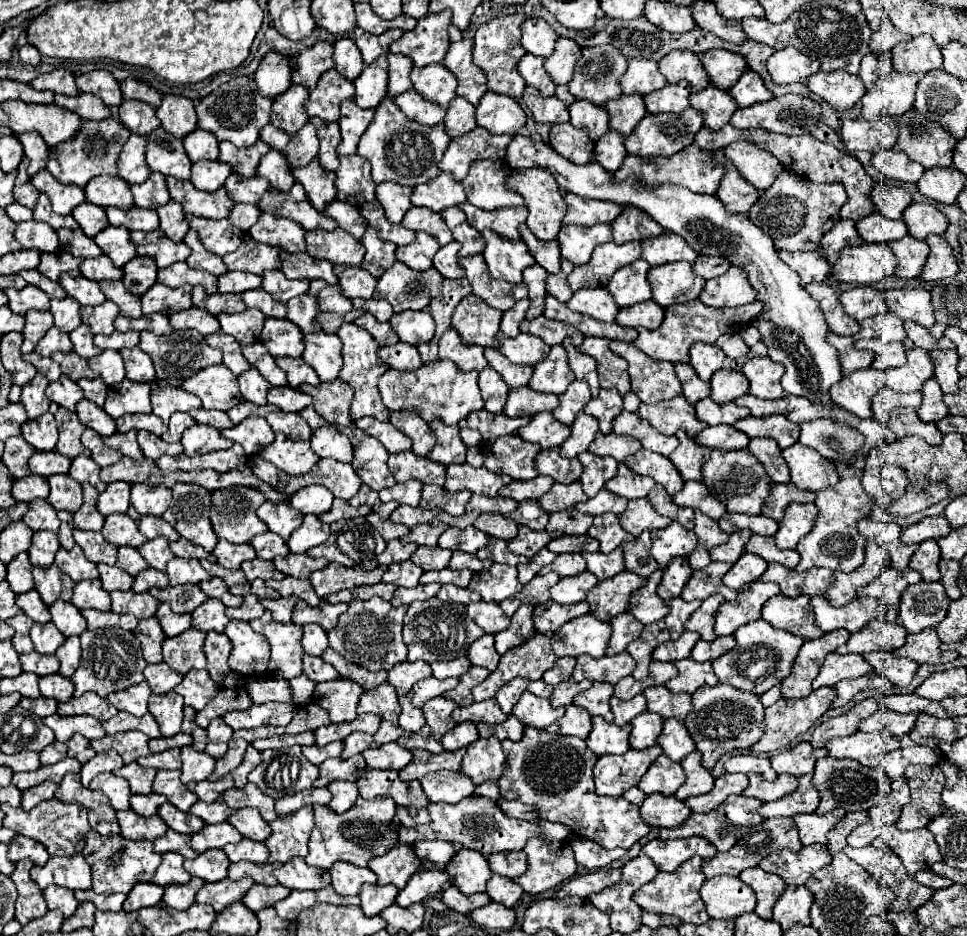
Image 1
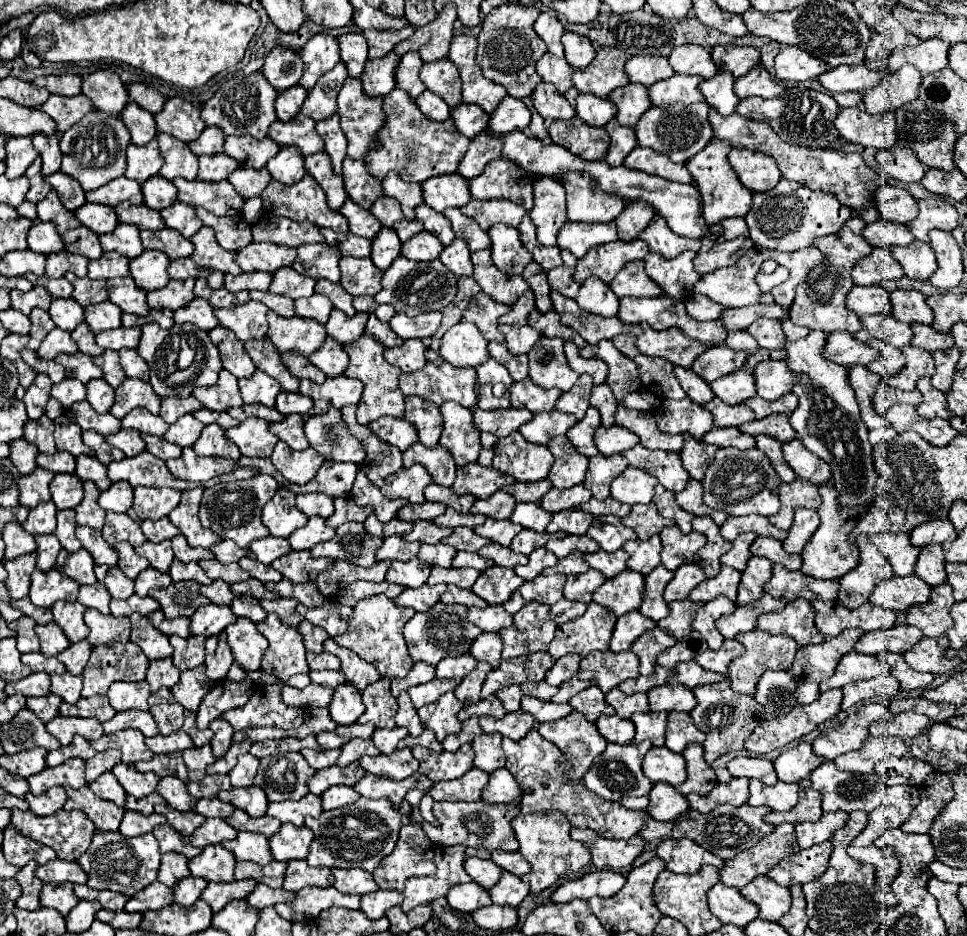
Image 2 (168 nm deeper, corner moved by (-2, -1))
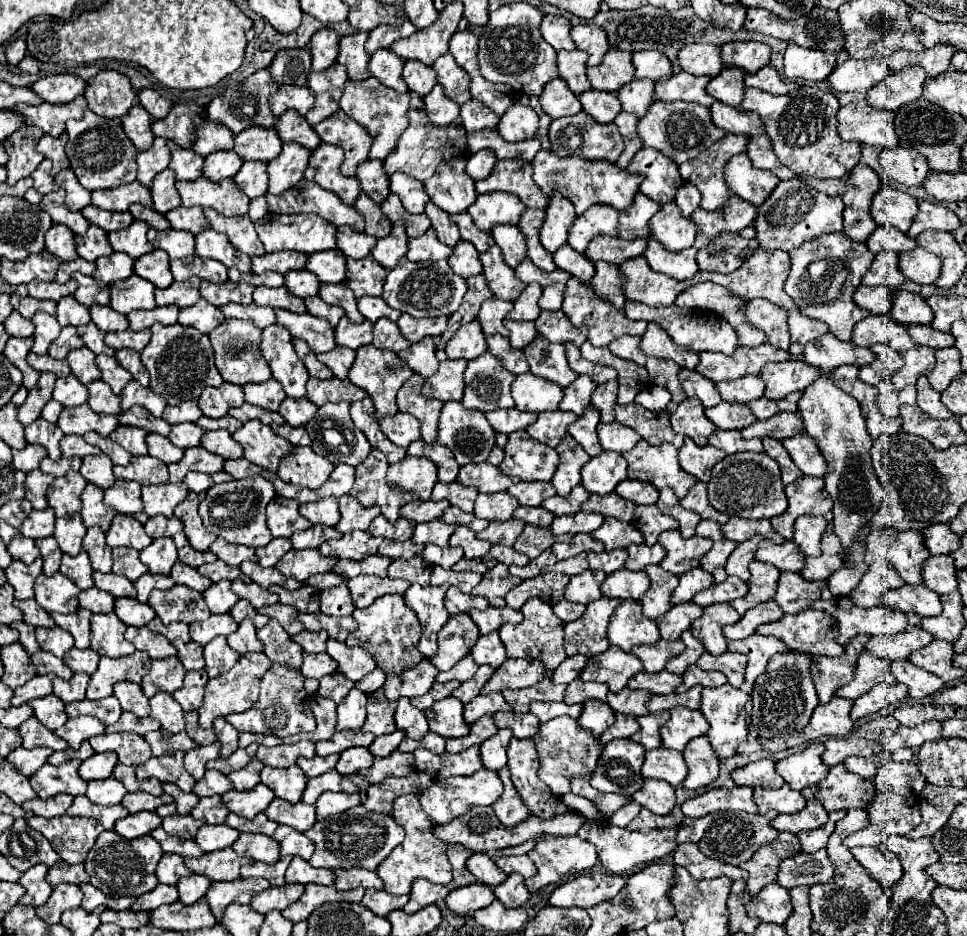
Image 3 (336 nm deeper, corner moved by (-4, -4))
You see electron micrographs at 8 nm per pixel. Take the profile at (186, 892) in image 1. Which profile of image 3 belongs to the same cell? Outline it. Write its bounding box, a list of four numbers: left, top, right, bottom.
[177,874,211,904]

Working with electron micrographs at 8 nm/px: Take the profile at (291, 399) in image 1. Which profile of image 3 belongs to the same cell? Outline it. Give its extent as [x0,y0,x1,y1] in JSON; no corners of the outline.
[279,398,317,426]

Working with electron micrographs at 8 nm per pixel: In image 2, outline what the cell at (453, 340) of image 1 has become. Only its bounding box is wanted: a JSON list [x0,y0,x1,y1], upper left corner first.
[441,321,489,367]

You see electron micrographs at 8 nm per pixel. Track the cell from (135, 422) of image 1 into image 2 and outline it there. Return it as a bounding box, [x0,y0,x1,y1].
[121,409,169,435]

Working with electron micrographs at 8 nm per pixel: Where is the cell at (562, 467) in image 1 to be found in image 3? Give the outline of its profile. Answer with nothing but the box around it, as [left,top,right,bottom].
[551,434,591,496]

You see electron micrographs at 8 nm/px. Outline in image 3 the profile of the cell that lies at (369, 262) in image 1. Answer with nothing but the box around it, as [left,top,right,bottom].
[371,222,409,270]

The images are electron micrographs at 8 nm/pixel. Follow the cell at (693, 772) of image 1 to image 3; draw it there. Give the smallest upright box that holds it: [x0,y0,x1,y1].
[683,736,719,790]

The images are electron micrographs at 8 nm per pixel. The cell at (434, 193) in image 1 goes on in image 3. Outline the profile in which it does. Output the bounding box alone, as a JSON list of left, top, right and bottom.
[425,158,477,214]

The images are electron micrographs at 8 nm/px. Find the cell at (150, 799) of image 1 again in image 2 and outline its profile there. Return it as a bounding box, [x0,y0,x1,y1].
[125,793,159,815]

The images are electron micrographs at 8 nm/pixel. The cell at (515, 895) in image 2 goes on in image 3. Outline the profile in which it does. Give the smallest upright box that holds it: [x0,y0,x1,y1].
[493,874,529,908]

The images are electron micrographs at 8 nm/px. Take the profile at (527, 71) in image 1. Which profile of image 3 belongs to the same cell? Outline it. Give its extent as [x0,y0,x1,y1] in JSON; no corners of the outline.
[557,50,589,94]

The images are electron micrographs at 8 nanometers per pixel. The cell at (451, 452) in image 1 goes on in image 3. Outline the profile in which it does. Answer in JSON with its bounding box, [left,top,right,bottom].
[437,402,495,466]

